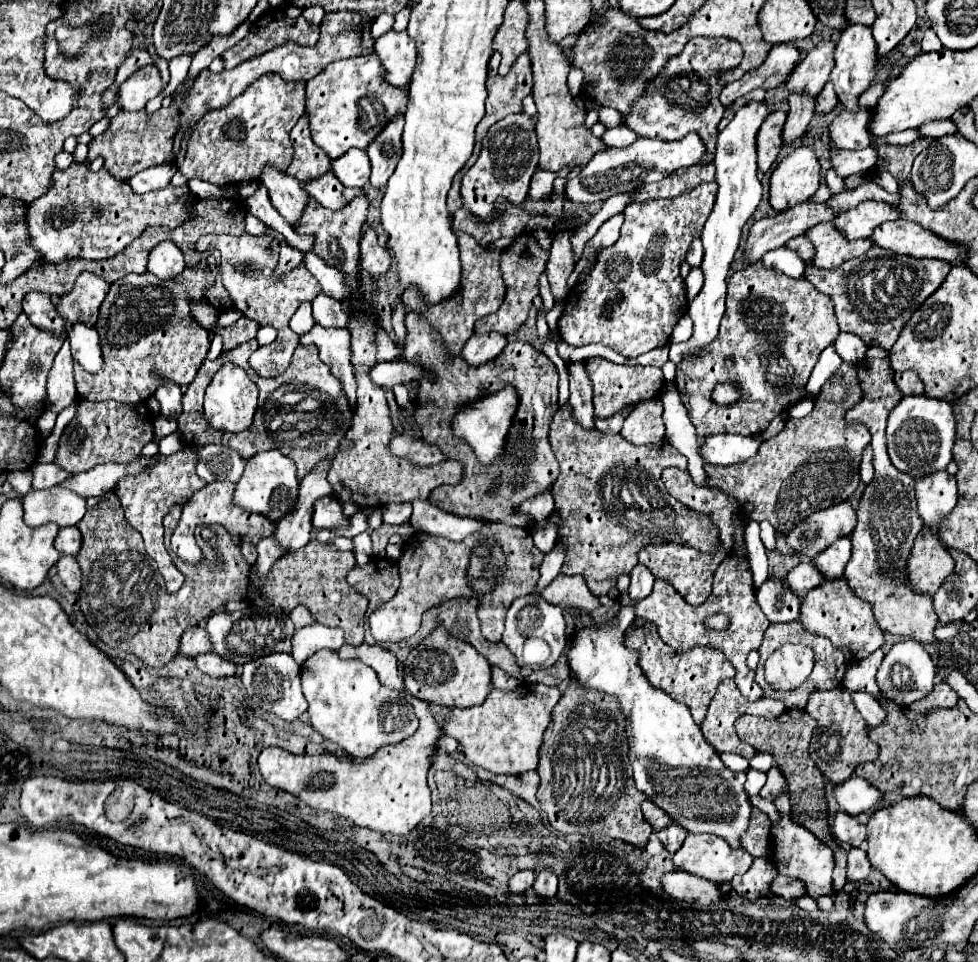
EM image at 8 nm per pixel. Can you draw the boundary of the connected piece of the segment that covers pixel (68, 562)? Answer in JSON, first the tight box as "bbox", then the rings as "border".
{"bbox":[56,556,82,592],"border":[[[62,556],[58,560],[56,568],[58,568],[58,576],[64,582],[64,586],[70,592],[78,592],[80,590],[80,582],[82,582],[82,572],[80,572],[80,566],[78,566],[76,558],[74,556]]]}

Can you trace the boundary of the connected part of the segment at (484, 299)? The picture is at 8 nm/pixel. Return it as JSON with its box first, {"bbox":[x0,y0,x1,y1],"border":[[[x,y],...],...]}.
{"bbox":[402,232,506,354],"border":[[[456,232],[456,236],[462,264],[462,290],[450,296],[450,300],[442,300],[442,304],[422,304],[422,296],[418,296],[418,292],[404,290],[402,294],[406,310],[424,314],[430,324],[442,334],[444,346],[450,350],[450,354],[458,354],[462,350],[466,340],[474,334],[474,322],[496,312],[506,296],[506,286],[500,276],[500,250],[484,250],[472,240],[472,236],[466,236],[464,232]]]}

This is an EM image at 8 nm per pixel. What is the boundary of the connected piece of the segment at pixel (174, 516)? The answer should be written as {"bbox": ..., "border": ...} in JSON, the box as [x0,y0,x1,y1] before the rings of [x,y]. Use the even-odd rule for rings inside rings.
{"bbox":[164,504,183,560],"border":[[[178,504],[174,510],[170,510],[168,514],[166,514],[166,518],[164,518],[164,528],[166,528],[166,534],[164,534],[164,542],[166,542],[166,548],[168,548],[168,552],[170,552],[170,556],[172,556],[172,560],[174,558],[178,558],[178,556],[174,556],[174,552],[170,550],[170,536],[172,536],[172,532],[174,532],[174,528],[176,528],[176,524],[178,524],[178,520],[180,520],[180,514],[182,514],[183,505]]]}

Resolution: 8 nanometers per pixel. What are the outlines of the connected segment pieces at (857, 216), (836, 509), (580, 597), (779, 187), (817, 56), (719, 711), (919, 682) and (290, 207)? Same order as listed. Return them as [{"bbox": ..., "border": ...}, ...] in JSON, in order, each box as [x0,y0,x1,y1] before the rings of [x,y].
[{"bbox":[834,202,902,240],"border":[[[860,202],[856,208],[842,212],[834,220],[834,224],[850,240],[856,240],[856,238],[872,236],[876,226],[898,218],[902,218],[902,214],[898,212],[896,206],[890,206],[886,202]]]},{"bbox":[786,502,856,560],"border":[[[850,502],[814,512],[796,524],[786,534],[786,544],[792,548],[800,560],[814,560],[818,552],[826,550],[840,536],[848,536],[856,526],[856,512]]]},{"bbox":[540,574,600,612],"border":[[[558,574],[546,588],[542,588],[540,596],[544,596],[550,604],[562,608],[584,610],[592,612],[600,605],[596,596],[590,596],[586,582],[582,576],[566,576]]]},{"bbox":[770,148,822,212],"border":[[[796,148],[784,156],[770,178],[770,206],[784,212],[814,196],[822,180],[822,170],[814,150]]]},{"bbox":[788,40,836,96],"border":[[[832,40],[818,42],[790,74],[788,90],[808,92],[810,96],[816,96],[828,82],[828,76],[834,68],[834,48],[836,42]]]},{"bbox":[702,680,786,752],"border":[[[724,680],[718,690],[716,690],[716,696],[712,698],[710,706],[708,706],[708,714],[706,714],[706,720],[702,722],[702,734],[706,736],[706,740],[710,744],[714,744],[714,748],[718,752],[738,752],[742,750],[742,740],[738,738],[736,730],[734,730],[734,722],[738,716],[742,714],[754,714],[754,716],[766,716],[766,718],[776,718],[780,716],[782,712],[786,710],[786,706],[780,702],[780,700],[772,700],[772,698],[762,698],[762,700],[756,700],[756,702],[750,702],[746,700],[740,692],[738,692],[738,686],[734,684],[734,680]]]},{"bbox":[876,640,936,708],"border":[[[902,640],[902,642],[894,644],[892,650],[884,656],[884,660],[876,672],[876,684],[882,692],[882,696],[896,702],[902,708],[928,696],[934,688],[934,678],[936,678],[936,664],[934,664],[932,656],[924,650],[924,646],[920,642],[914,642],[914,640]]]},{"bbox":[260,164,308,224],"border":[[[266,164],[266,168],[262,168],[260,182],[262,182],[262,186],[266,186],[272,206],[290,224],[294,224],[302,216],[302,210],[306,208],[308,194],[302,192],[302,184],[294,176],[286,174],[270,164]]]}]

